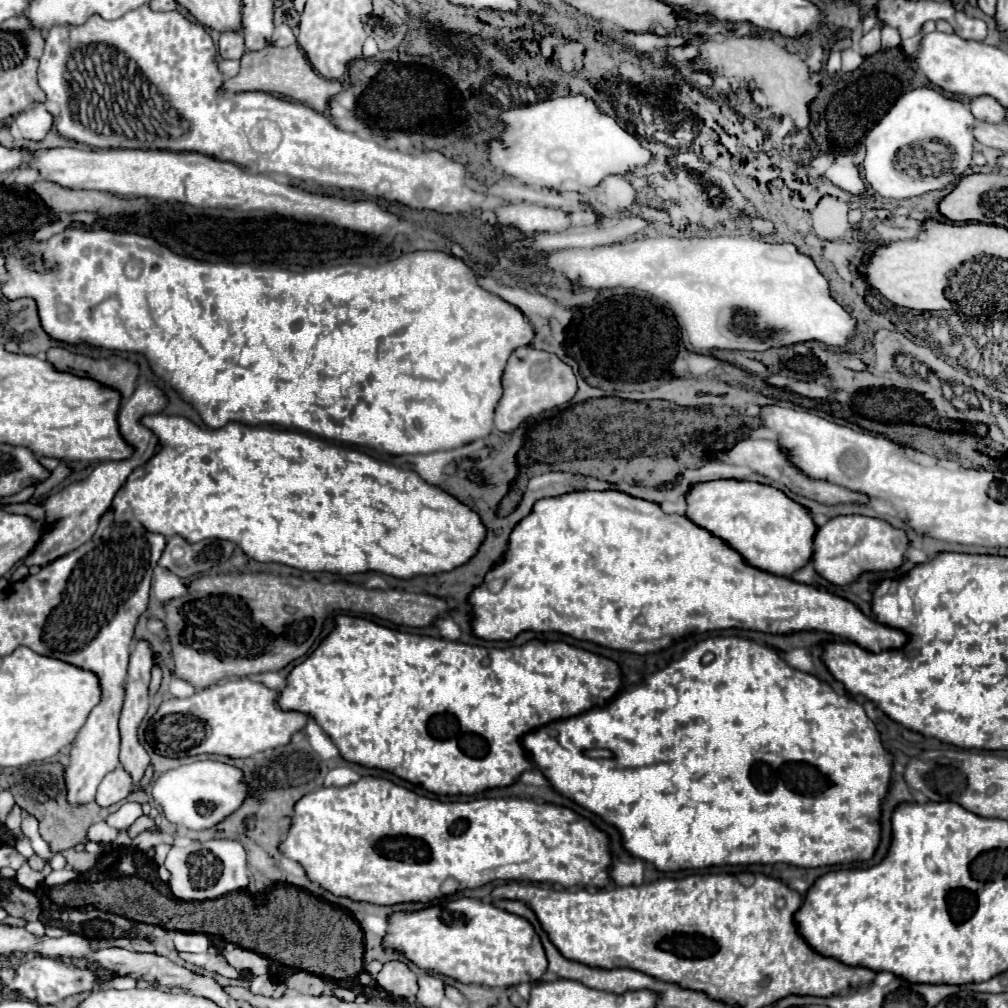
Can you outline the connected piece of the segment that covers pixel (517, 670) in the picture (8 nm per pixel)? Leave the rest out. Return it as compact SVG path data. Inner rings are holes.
M338 616L336 618L336 630L314 650L312 656L308 656L302 664L298 664L290 676L288 686L282 690L278 706L282 710L296 710L312 716L324 732L332 738L332 742L338 746L340 754L348 762L356 762L366 768L380 768L396 774L402 780L408 780L412 784L420 784L428 792L440 794L440 796L458 796L458 794L482 794L492 788L506 788L512 786L526 770L532 768L530 758L526 756L526 750L522 746L522 738L550 722L566 720L572 716L580 716L592 708L602 708L612 698L616 698L624 690L622 682L622 670L620 666L604 656L592 654L582 648L574 648L564 642L528 642L518 648L482 648L482 646L470 646L454 640L444 638L432 638L432 636L420 636L420 634L406 634L400 630L392 630L386 626L380 626L376 622L356 618L356 616Z

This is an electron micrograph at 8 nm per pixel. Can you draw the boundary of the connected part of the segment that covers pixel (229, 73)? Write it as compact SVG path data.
M222 60L218 62L218 68L226 78L234 78L240 72L240 60Z

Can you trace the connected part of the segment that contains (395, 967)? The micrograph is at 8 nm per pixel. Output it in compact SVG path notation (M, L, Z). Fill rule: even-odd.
M390 960L382 966L382 970L376 976L376 982L390 992L392 996L402 996L402 998L414 998L418 992L416 984L416 974L408 968L404 960Z

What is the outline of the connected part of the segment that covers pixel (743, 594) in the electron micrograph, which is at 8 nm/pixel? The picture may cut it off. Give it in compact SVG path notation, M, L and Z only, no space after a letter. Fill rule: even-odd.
M586 490L538 500L532 514L512 530L504 562L486 574L482 586L470 594L470 602L476 614L474 634L484 640L514 640L526 630L560 632L634 654L654 654L694 632L726 628L768 634L818 630L858 644L870 652L896 650L908 642L904 632L868 618L850 600L758 570L732 546L706 528L692 524L686 516L664 514L656 502L616 490Z

